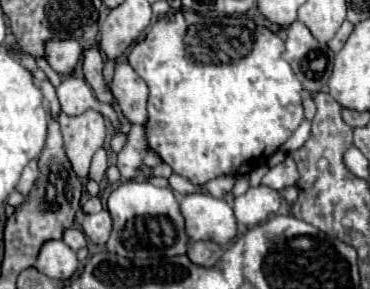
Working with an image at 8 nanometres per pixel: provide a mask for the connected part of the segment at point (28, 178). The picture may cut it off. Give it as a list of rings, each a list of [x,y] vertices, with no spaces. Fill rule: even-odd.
[[[32,160],[32,162],[24,168],[24,172],[22,172],[22,176],[20,176],[20,182],[18,182],[16,190],[18,190],[20,194],[28,196],[28,192],[32,190],[32,186],[34,186],[36,178],[38,178],[38,166],[36,166],[36,162]]]

